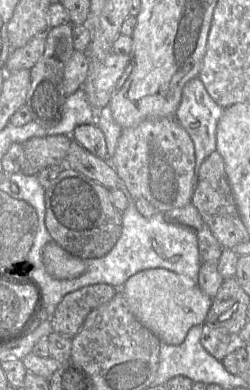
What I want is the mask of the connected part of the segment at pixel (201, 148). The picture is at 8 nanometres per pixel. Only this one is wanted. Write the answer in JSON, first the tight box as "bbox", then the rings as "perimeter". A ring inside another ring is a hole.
{"bbox":[176,77,224,187],"perimeter":[[[199,77],[191,79],[182,90],[176,120],[188,132],[194,143],[195,168],[193,187],[198,184],[203,161],[216,149],[217,124],[224,109],[207,92]]]}

